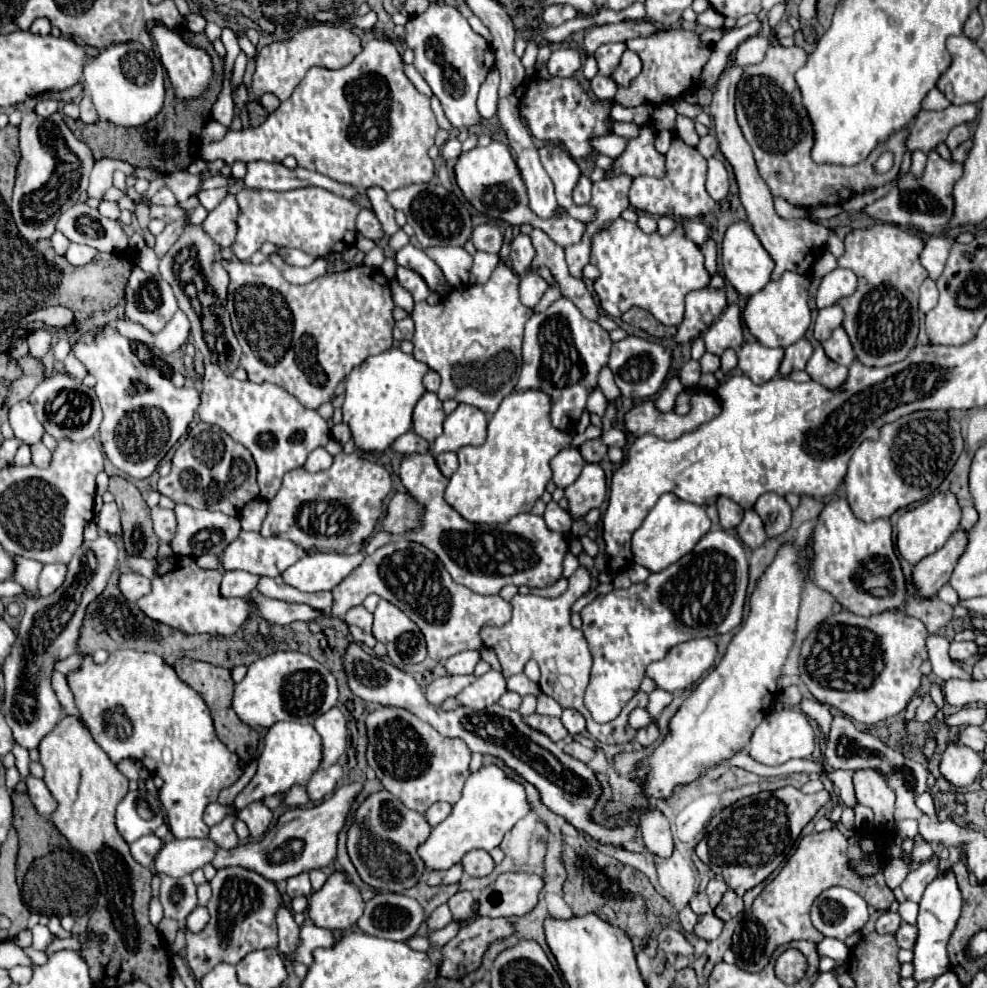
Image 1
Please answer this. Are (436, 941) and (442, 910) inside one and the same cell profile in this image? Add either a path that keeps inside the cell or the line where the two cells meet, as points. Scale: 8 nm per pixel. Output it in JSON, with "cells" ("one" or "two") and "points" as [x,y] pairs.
{"cells":"two","points":[[431,932],[438,931],[439,929],[443,929],[443,927],[446,927],[450,923],[451,918]]}

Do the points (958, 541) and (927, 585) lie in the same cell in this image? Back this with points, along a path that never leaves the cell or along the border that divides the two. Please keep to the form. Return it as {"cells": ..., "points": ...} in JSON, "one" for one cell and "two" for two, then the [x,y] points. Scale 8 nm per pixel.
{"cells":"one","points":[[942,564]]}

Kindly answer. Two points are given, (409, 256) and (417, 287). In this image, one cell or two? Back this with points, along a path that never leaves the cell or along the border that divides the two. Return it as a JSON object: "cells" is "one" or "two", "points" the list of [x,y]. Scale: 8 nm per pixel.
{"cells":"two","points":[[398,266],[408,267],[419,273],[425,279],[425,283],[427,283],[432,292]]}

